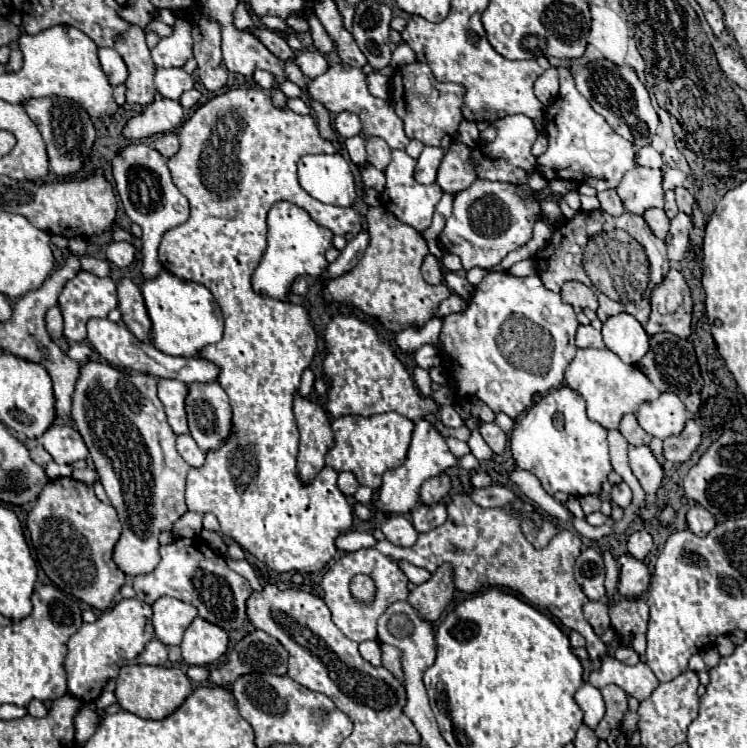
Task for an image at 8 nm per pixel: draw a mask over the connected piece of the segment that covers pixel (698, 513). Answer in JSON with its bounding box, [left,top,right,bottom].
[686,503,716,537]

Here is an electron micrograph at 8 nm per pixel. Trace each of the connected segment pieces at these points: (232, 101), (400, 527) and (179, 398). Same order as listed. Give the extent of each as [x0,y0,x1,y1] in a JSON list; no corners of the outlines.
[[158,89,360,573],[382,515,418,547],[158,379,188,433]]

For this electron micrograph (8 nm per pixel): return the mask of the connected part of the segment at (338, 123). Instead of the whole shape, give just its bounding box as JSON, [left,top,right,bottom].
[334,113,362,139]

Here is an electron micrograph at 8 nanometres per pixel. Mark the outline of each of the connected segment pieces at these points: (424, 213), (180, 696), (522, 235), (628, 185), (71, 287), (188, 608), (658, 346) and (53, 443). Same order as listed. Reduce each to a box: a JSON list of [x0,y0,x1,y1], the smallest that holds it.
[[380,151,442,233],[116,665,192,719],[438,179,540,267],[616,167,664,215],[58,271,118,343],[152,597,198,645],[638,333,702,413],[38,425,88,465]]

